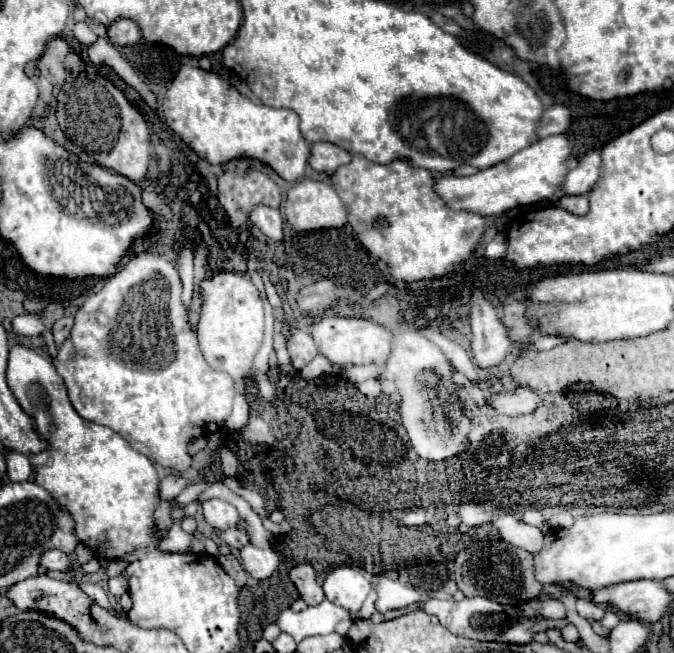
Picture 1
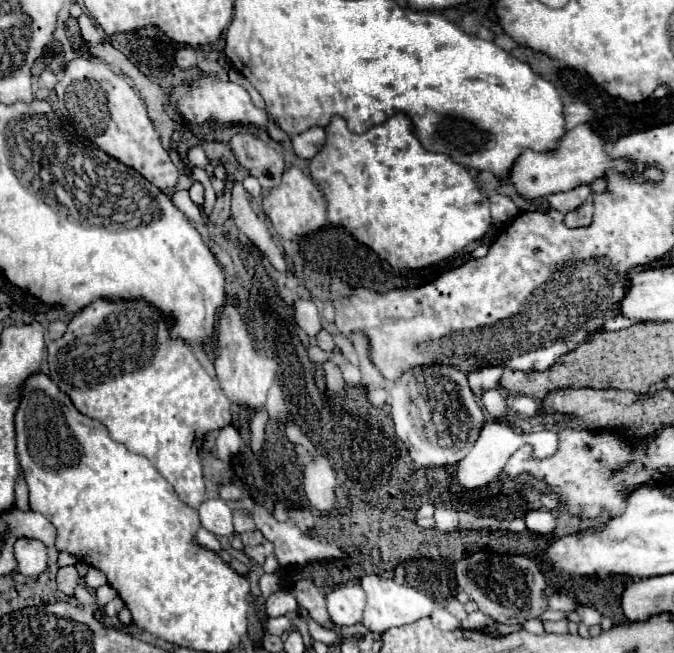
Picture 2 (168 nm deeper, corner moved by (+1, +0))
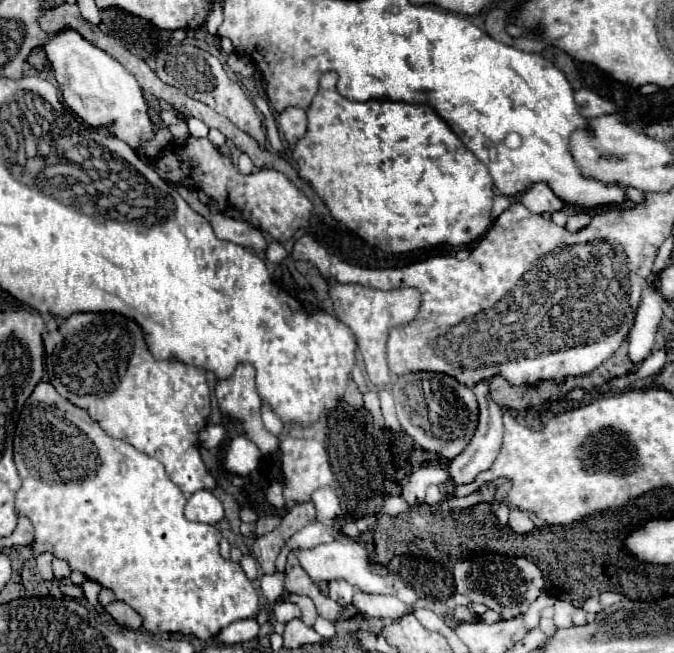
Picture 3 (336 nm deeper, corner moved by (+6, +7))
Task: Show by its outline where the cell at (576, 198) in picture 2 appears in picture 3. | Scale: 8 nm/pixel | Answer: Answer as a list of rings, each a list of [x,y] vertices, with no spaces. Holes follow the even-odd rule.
[[[536,183],[522,195],[522,205],[528,207],[532,213],[554,213],[564,209],[564,201],[546,185]]]

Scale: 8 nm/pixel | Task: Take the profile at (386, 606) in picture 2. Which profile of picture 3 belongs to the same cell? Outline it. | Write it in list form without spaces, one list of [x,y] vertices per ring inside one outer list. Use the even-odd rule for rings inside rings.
[[[332,541],[332,543],[324,543],[324,545],[318,545],[318,547],[312,547],[312,549],[294,549],[292,553],[298,557],[300,565],[304,567],[304,571],[314,579],[314,581],[320,581],[320,579],[344,579],[348,581],[350,585],[354,585],[356,589],[360,589],[362,593],[368,593],[368,595],[394,595],[396,593],[396,587],[382,575],[376,575],[372,571],[368,571],[366,563],[358,563],[358,554],[365,554],[367,552],[365,548],[361,548],[356,541],[350,541],[350,543],[342,543],[342,541]]]

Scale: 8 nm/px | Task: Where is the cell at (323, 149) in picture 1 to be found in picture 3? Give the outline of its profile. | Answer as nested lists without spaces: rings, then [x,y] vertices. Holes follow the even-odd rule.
[[[290,107],[280,113],[280,131],[284,133],[284,139],[290,145],[296,145],[306,135],[306,125],[308,125],[308,117],[304,109]]]

